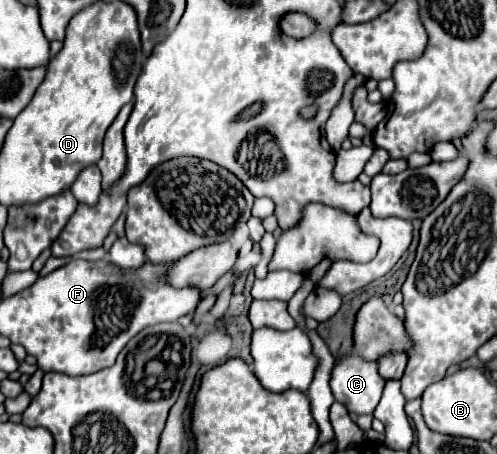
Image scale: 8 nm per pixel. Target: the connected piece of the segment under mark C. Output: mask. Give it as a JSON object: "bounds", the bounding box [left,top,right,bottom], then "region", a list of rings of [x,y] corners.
{"bounds":[330,357,386,415],"region":[[[344,357],[334,365],[330,387],[336,397],[354,415],[372,415],[386,381],[380,377],[376,363],[360,357]]]}

